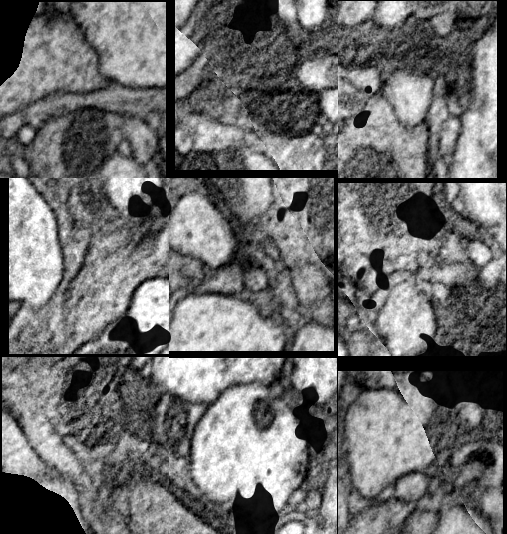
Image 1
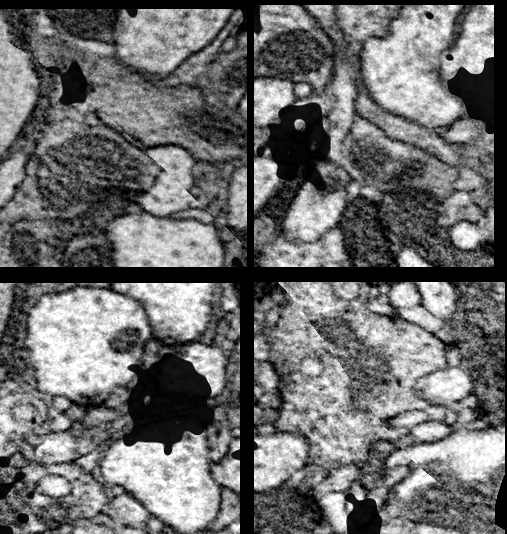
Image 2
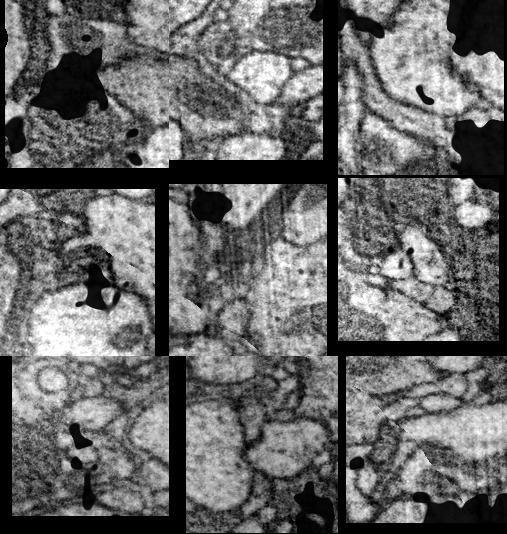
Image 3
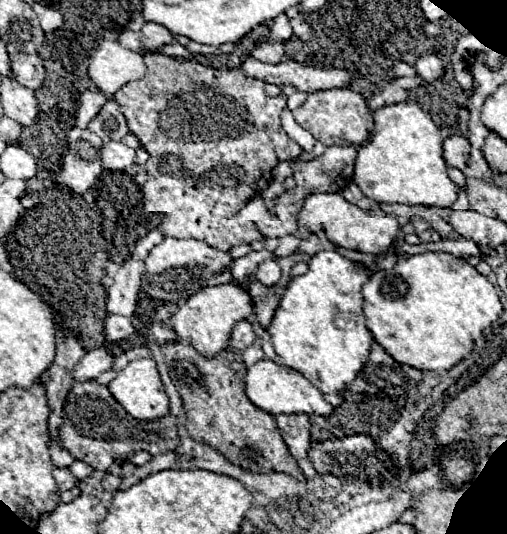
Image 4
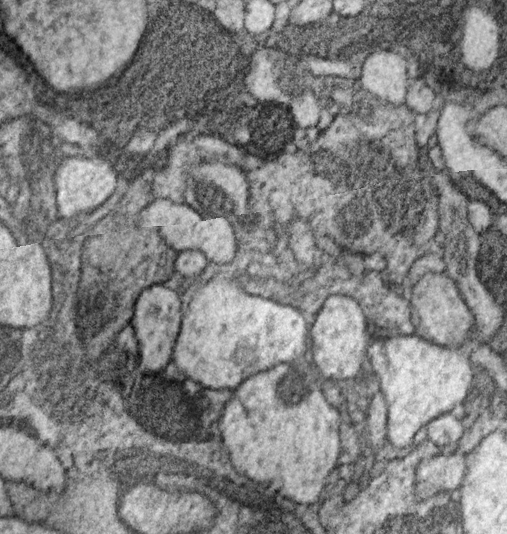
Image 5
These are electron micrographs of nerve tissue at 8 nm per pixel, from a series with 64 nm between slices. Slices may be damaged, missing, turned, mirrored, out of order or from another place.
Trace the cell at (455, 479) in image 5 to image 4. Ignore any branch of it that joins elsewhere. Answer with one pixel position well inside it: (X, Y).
(500, 155)

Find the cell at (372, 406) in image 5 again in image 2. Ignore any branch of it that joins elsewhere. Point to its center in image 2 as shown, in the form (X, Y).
(52, 448)

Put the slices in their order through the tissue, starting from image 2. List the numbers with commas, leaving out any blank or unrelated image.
2, 3, 1, 4, 5

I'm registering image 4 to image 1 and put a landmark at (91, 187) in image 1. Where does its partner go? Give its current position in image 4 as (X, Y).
(145, 429)

